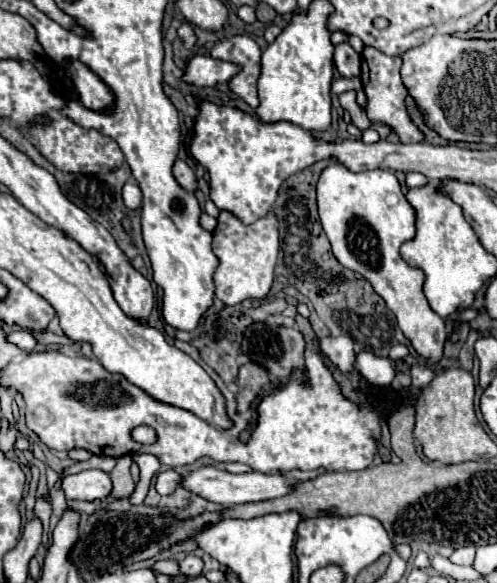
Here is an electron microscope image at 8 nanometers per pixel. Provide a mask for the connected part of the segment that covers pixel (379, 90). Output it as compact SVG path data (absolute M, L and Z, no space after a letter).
M365 47L361 55L363 55L361 83L363 83L363 91L367 95L367 107L365 107L367 117L371 121L381 121L381 123L389 125L401 143L423 143L425 135L419 131L419 127L413 123L413 119L407 111L405 99L407 99L409 91L405 89L401 75L399 75L399 67L401 67L399 59L389 57L389 55L377 51L375 47Z

